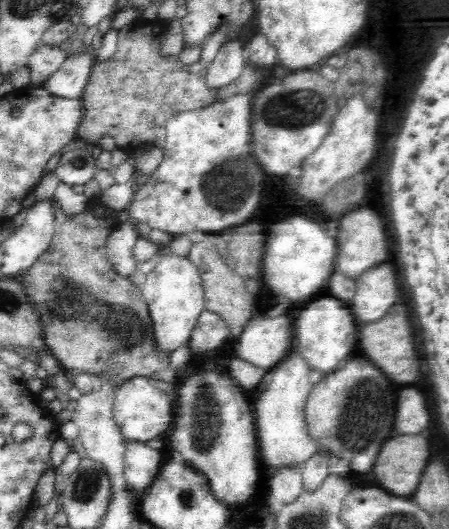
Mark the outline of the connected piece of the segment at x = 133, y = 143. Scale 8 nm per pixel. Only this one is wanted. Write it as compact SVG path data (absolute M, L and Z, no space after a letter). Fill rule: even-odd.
M157 18L153 23L141 23L134 19L118 32L118 44L115 54L109 60L95 61L89 81L84 88L82 112L77 136L89 145L98 146L99 138L108 135L113 137L117 147L132 150L142 142L153 142L162 148L166 139L166 122L177 113L195 111L207 107L217 101L217 89L209 89L205 83L207 69L197 62L184 65L179 57L163 57L159 59L157 49L165 32L167 21Z

